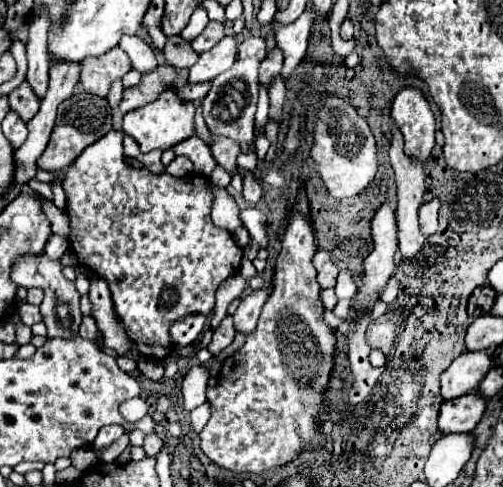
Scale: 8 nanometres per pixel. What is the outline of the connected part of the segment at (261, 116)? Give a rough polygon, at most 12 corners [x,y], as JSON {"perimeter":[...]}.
{"perimeter":[[259,84],[255,131],[265,130],[268,121],[269,95]]}

